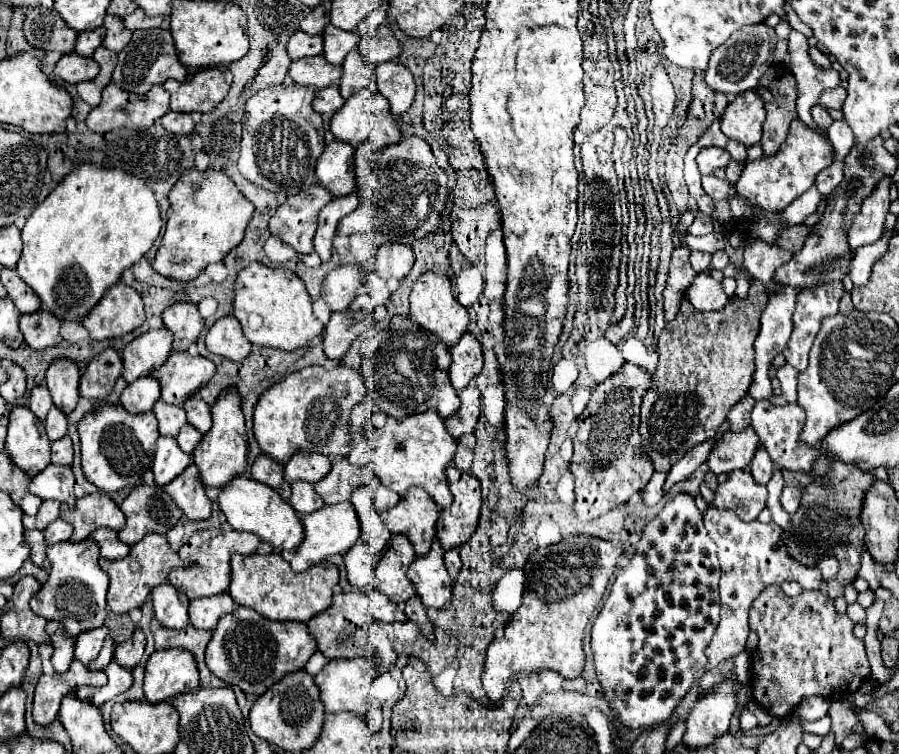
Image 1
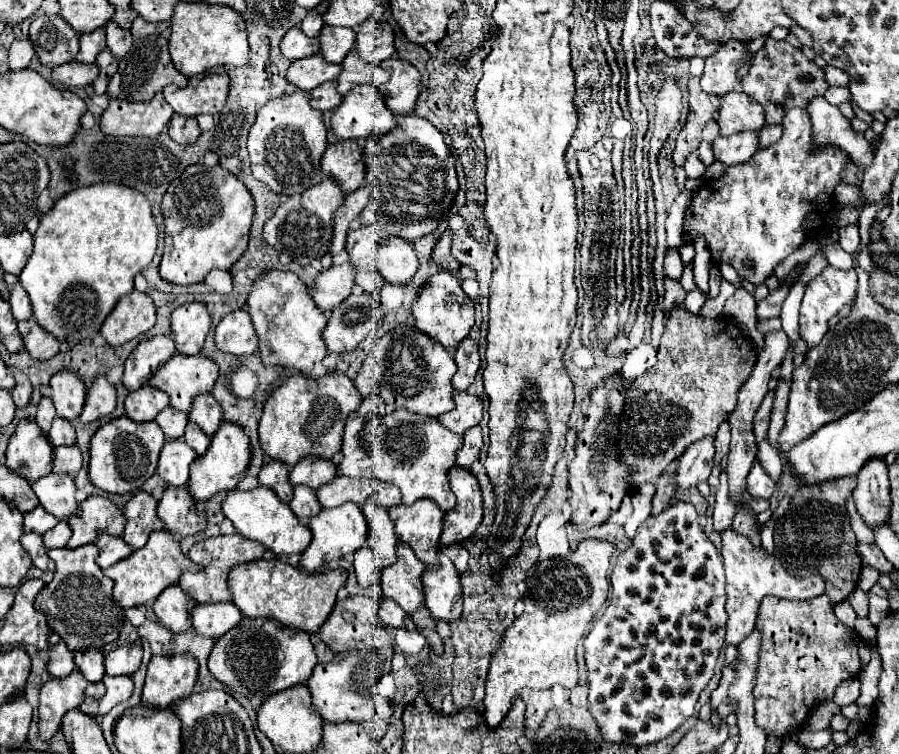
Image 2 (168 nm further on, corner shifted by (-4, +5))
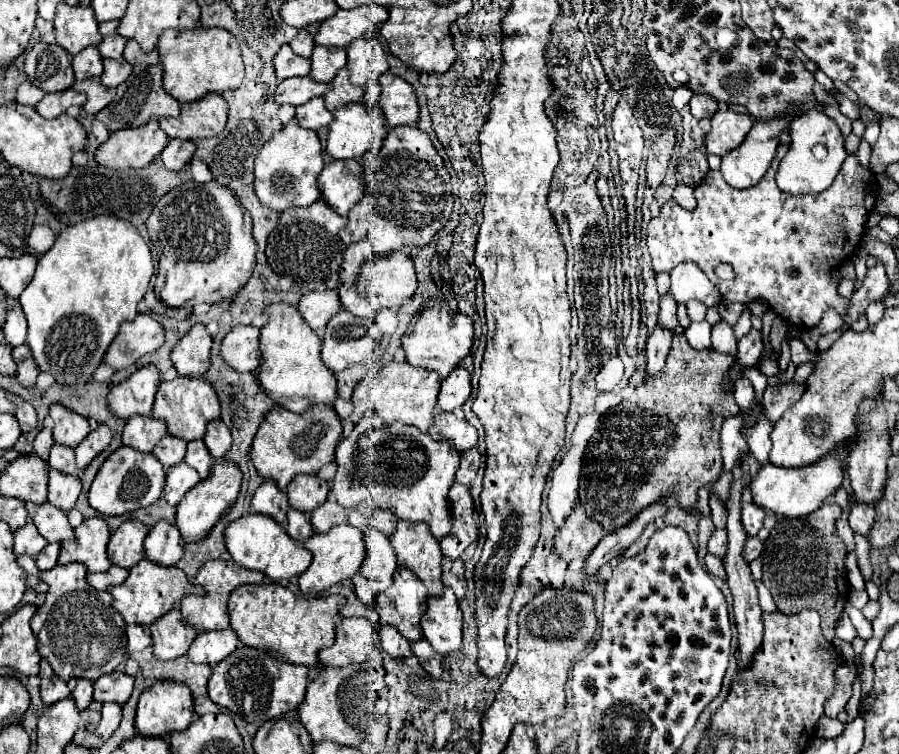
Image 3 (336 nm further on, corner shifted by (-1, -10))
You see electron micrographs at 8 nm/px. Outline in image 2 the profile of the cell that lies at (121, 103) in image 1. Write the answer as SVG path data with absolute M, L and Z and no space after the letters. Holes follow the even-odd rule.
M163 93L153 101L117 101L109 97L109 107L101 115L101 131L105 135L141 135L155 137L169 123L173 109Z

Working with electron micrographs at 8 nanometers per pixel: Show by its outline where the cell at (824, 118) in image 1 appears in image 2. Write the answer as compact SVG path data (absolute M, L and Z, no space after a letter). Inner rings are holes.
M815 97L809 107L809 117L813 123L813 137L817 145L837 145L843 149L861 169L865 169L873 161L873 153L869 151L869 141L863 137L863 133L855 133L849 125L849 119L845 119L839 111L839 107L833 107L823 97Z

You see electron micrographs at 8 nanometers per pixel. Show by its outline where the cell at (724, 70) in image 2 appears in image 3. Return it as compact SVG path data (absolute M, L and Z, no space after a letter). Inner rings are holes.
M692 96L690 98L690 112L694 118L712 118L712 114L718 110L718 102L714 102L710 96Z

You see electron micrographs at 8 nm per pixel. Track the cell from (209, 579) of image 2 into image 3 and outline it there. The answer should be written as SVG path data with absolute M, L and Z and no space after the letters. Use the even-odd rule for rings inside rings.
M212 560L212 562L206 562L198 576L196 576L196 584L200 584L206 594L204 596L186 596L182 598L182 606L180 606L180 612L182 612L182 618L186 624L190 624L192 628L196 628L198 632L204 632L204 630L226 630L228 628L228 598L230 594L238 588L238 586L244 586L244 584L262 584L262 578L264 574L262 572L256 572L256 570L246 570L238 564L234 564L232 560Z

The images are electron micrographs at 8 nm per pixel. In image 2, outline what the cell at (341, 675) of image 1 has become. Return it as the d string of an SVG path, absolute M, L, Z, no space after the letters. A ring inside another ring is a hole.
M349 651L349 653L337 653L331 663L319 663L313 669L311 679L307 681L307 687L313 695L315 711L331 723L341 721L355 721L363 723L369 721L375 715L373 707L373 695L375 695L375 683L379 679L377 669L381 669L377 661L375 651Z

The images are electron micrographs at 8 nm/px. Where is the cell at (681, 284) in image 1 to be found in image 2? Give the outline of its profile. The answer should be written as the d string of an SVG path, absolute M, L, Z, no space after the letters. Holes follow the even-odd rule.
M665 279L665 309L671 309L685 301L685 289L679 279Z

